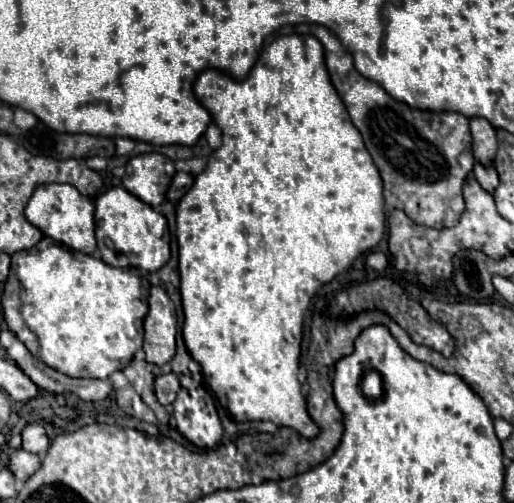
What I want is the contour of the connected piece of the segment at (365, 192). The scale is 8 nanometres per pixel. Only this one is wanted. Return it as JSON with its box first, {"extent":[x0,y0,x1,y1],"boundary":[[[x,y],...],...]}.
{"extent":[176,36,384,438],"boundary":[[[280,36],[270,46],[264,48],[258,62],[250,70],[248,78],[242,82],[232,80],[220,70],[206,70],[198,76],[194,84],[194,94],[200,104],[210,112],[218,128],[222,130],[224,142],[218,150],[210,154],[208,166],[202,174],[196,176],[192,188],[182,196],[176,212],[176,238],[180,248],[180,294],[184,306],[184,342],[192,358],[200,364],[204,380],[218,396],[220,404],[234,416],[238,422],[252,422],[252,420],[270,420],[280,426],[294,428],[302,438],[314,438],[318,434],[316,424],[306,412],[306,402],[300,394],[298,382],[298,358],[300,358],[300,342],[302,342],[302,318],[304,312],[320,286],[330,282],[336,274],[346,270],[360,254],[372,250],[384,234],[384,196],[382,196],[382,178],[378,168],[374,166],[368,150],[364,148],[360,132],[350,122],[350,116],[336,94],[330,76],[324,64],[324,48],[318,38],[314,36]]]}

